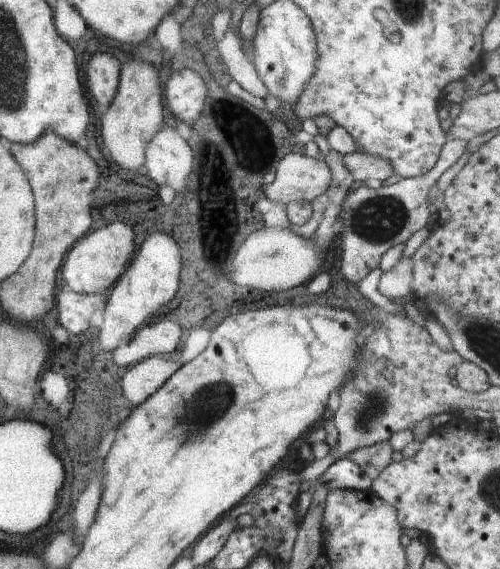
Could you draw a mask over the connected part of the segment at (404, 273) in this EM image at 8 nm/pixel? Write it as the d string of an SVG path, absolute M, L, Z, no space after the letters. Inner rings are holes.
M402 257L390 270L380 277L378 290L390 301L402 302L413 291L413 264L411 257Z

